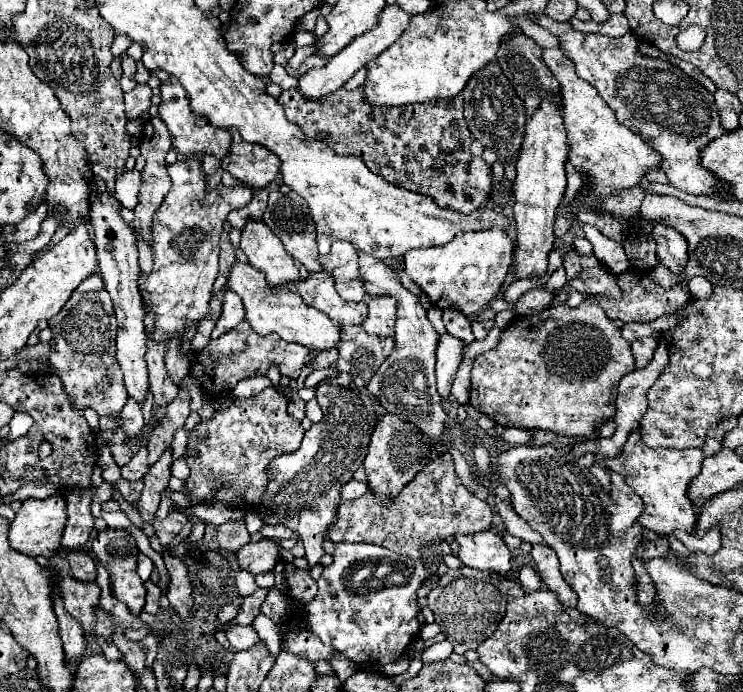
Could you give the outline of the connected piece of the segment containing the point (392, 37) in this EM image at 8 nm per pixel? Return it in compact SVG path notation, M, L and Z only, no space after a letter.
M387 5L387 7L383 9L383 15L379 17L379 25L377 25L375 29L371 29L369 33L365 33L365 35L353 39L343 51L339 51L337 55L333 55L325 67L307 71L307 73L299 79L299 87L297 87L297 89L299 89L301 95L307 97L307 99L321 99L321 97L333 93L335 89L339 89L341 85L345 85L345 83L353 77L353 73L355 73L359 67L367 65L373 57L377 57L381 51L385 51L389 45L393 45L393 43L399 39L399 35L403 33L403 29L409 25L409 21L411 21L411 17L409 17L399 5Z

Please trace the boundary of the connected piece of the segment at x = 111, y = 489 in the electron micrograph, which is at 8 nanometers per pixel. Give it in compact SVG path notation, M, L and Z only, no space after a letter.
M103 483L103 485L99 485L99 491L95 493L95 497L93 497L93 503L91 505L93 517L101 517L102 504L107 503L107 501L113 497L113 493L115 493L115 491L117 491L117 483Z

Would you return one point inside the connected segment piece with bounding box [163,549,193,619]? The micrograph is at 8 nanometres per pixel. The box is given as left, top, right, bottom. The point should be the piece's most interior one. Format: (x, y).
(180, 589)

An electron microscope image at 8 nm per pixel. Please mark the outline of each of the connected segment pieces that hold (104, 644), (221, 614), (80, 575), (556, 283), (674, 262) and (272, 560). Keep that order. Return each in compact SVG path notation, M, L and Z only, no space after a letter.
M97 639L97 643L99 643L99 647L103 649L103 655L105 655L109 661L121 659L121 653L119 653L119 649L115 647L115 643L109 643L109 641L105 641L105 639Z
M239 596L235 601L231 601L231 603L226 603L221 606L218 612L219 624L225 624L236 617L241 605L243 604L243 599L243 597Z
M69 551L67 553L71 573L81 581L93 581L95 579L95 563L85 551Z
M561 267L561 269L557 269L557 271L551 275L551 279L547 281L545 289L547 289L547 291L557 291L557 289L561 289L565 283L567 283L567 281L565 281L565 271L563 271L563 267Z
M655 223L653 237L657 241L657 255L661 265L665 265L671 273L681 275L687 263L687 241L681 233L661 223Z
M261 539L257 543L247 543L237 551L237 561L241 569L249 569L253 575L271 571L279 561L279 541Z

